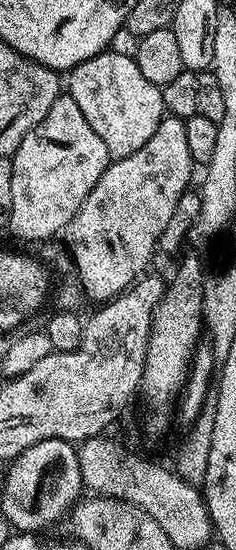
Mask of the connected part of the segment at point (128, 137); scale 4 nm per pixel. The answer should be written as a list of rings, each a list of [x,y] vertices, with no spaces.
[[[114,52],[98,53],[69,70],[68,95],[76,107],[84,111],[84,119],[88,119],[92,131],[100,135],[111,158],[117,159],[132,155],[132,151],[140,151],[140,147],[152,139],[152,131],[156,131],[161,123],[164,110],[161,88],[144,79],[140,67],[129,52]]]

